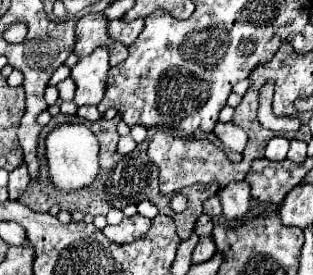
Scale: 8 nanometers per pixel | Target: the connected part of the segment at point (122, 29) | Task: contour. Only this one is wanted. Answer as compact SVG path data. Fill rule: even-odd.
M114 19L114 21L108 21L108 35L114 39L114 41L120 41L124 45L130 45L136 41L136 37L140 35L144 27L144 21L142 19L136 19L136 21L122 21L122 19Z

